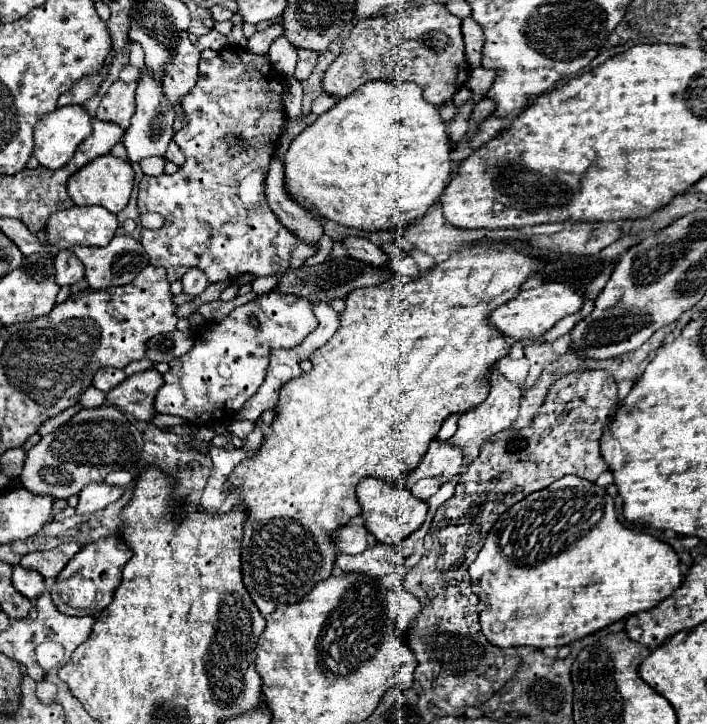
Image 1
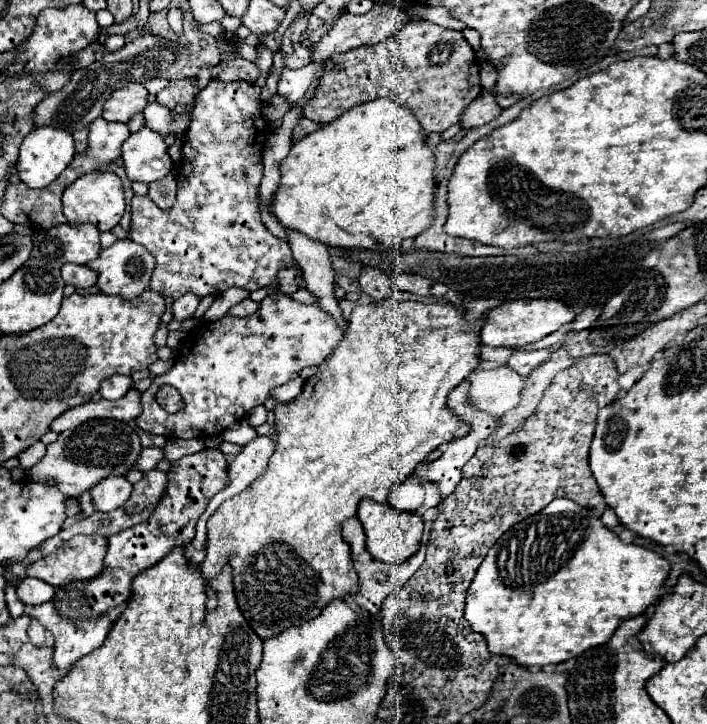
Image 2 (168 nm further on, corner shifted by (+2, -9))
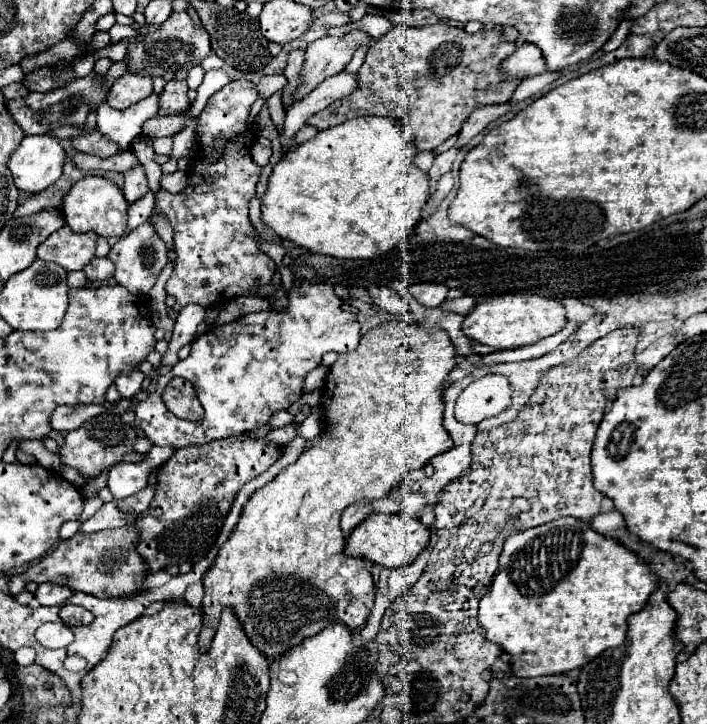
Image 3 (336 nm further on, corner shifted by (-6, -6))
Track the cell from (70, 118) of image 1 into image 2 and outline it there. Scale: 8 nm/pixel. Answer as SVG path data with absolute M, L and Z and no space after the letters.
M40 126L36 128L36 132L30 132L24 138L24 144L20 146L20 158L18 158L16 170L20 174L20 180L28 184L30 188L44 188L50 182L54 182L62 170L66 170L74 154L76 154L76 148L74 148L74 138L70 132L52 128L52 126Z

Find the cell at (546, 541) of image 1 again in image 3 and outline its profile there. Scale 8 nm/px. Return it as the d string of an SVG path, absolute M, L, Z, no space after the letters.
M562 517L508 537L500 555L498 573L480 601L478 623L486 629L486 637L510 655L516 677L560 675L584 667L606 649L622 645L628 617L644 609L656 587L654 575L636 553L596 533L586 521Z

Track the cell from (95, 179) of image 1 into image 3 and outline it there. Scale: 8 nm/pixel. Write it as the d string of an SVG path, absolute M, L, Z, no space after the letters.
M84 177L70 187L62 201L62 213L66 225L76 233L94 231L100 237L122 237L126 233L126 211L128 203L120 189L104 177Z

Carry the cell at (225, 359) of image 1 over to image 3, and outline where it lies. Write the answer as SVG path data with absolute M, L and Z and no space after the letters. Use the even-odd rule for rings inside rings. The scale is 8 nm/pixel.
M302 283L298 287L292 287L290 303L284 313L274 311L258 311L244 315L238 321L232 321L222 327L208 329L200 339L192 343L192 351L184 361L178 361L168 373L158 377L154 393L142 403L136 403L136 425L144 431L144 435L152 441L152 445L160 447L188 447L188 445L204 445L214 439L224 439L230 435L242 435L254 429L260 429L270 421L270 417L280 411L288 409L294 401L302 397L302 385L308 371L316 369L320 365L320 359L328 351L336 353L350 353L356 349L360 341L360 323L356 321L356 315L342 311L342 301L336 297L332 285L310 285ZM184 377L188 379L196 395L200 399L200 405L204 407L204 419L198 423L184 423L184 419L178 419L174 413L170 413L160 397L164 387L170 379Z

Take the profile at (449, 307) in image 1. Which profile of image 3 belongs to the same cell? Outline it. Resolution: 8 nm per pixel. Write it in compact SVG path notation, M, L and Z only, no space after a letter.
M396 319L368 331L356 351L338 357L324 385L322 407L326 427L320 443L310 445L294 465L286 467L272 483L252 495L236 529L224 543L212 569L204 575L200 653L206 653L210 647L224 607L234 611L246 637L268 663L334 623L344 623L350 631L366 625L374 605L374 581L372 573L364 567L364 559L344 555L346 537L340 531L340 515L356 501L386 497L410 471L422 469L432 457L452 447L452 439L442 427L444 401L440 387L456 367L454 357L456 349L448 333L424 325L396 323Z

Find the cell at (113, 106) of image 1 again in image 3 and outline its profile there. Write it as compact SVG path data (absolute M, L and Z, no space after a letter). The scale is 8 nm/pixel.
M126 73L114 81L108 93L108 103L114 109L128 109L130 105L138 103L150 93L152 93L152 77L142 73Z

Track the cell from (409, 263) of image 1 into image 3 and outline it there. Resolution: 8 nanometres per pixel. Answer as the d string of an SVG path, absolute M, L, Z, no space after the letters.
M416 283L410 287L410 293L424 307L438 307L446 299L448 287L440 283Z

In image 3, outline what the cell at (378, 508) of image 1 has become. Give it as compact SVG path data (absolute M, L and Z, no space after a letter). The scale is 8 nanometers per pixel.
M372 513L366 517L348 537L344 553L348 557L362 557L372 563L378 563L382 567L404 567L412 563L426 547L430 541L430 531L426 525L422 525L418 519L406 517L406 515L380 515Z

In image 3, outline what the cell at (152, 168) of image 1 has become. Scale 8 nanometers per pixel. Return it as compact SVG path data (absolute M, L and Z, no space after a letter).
M148 193L148 197L144 197L144 201L138 201L136 205L132 205L128 209L128 229L134 229L134 227L142 225L144 221L148 221L152 207L154 207L154 195L152 193Z

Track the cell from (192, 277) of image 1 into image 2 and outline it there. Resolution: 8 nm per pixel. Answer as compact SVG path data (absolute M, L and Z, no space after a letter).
M184 294L184 296L176 298L176 300L174 300L174 306L172 306L174 318L176 318L176 320L192 318L198 302L200 302L200 296L196 296L196 294Z

